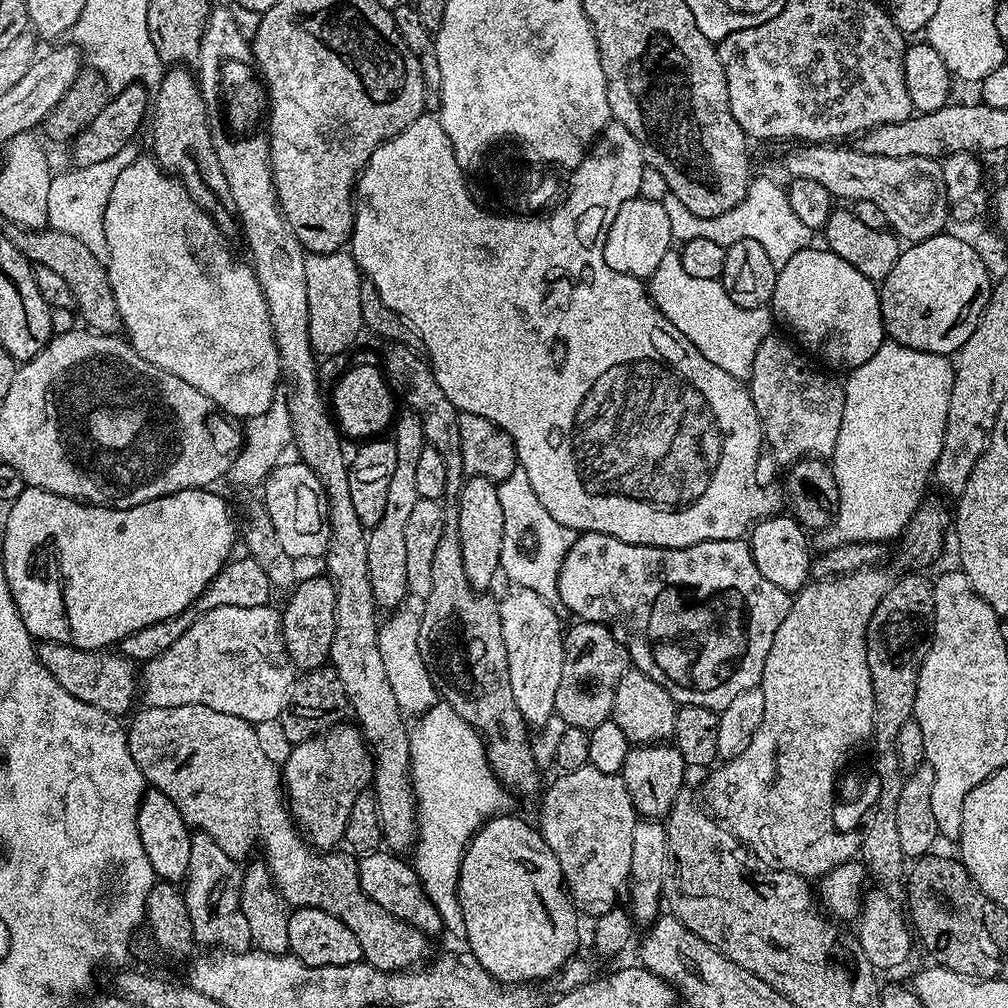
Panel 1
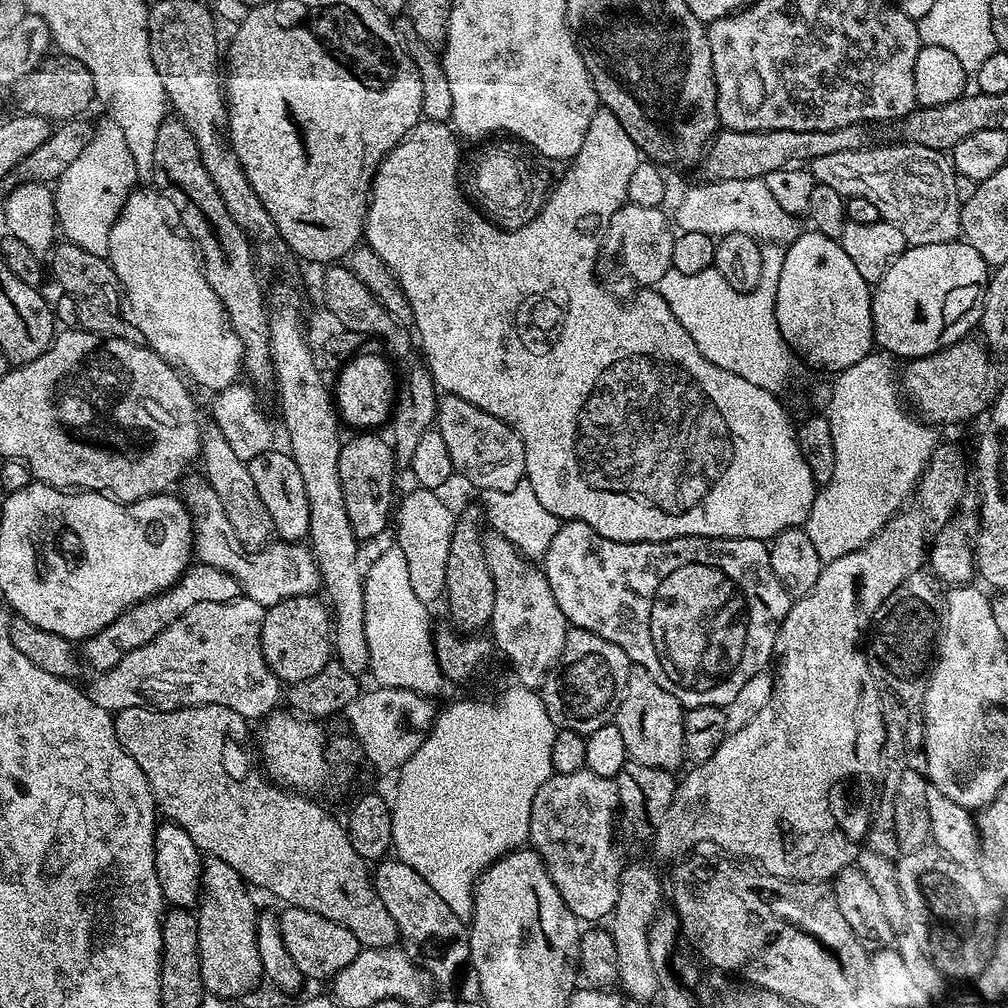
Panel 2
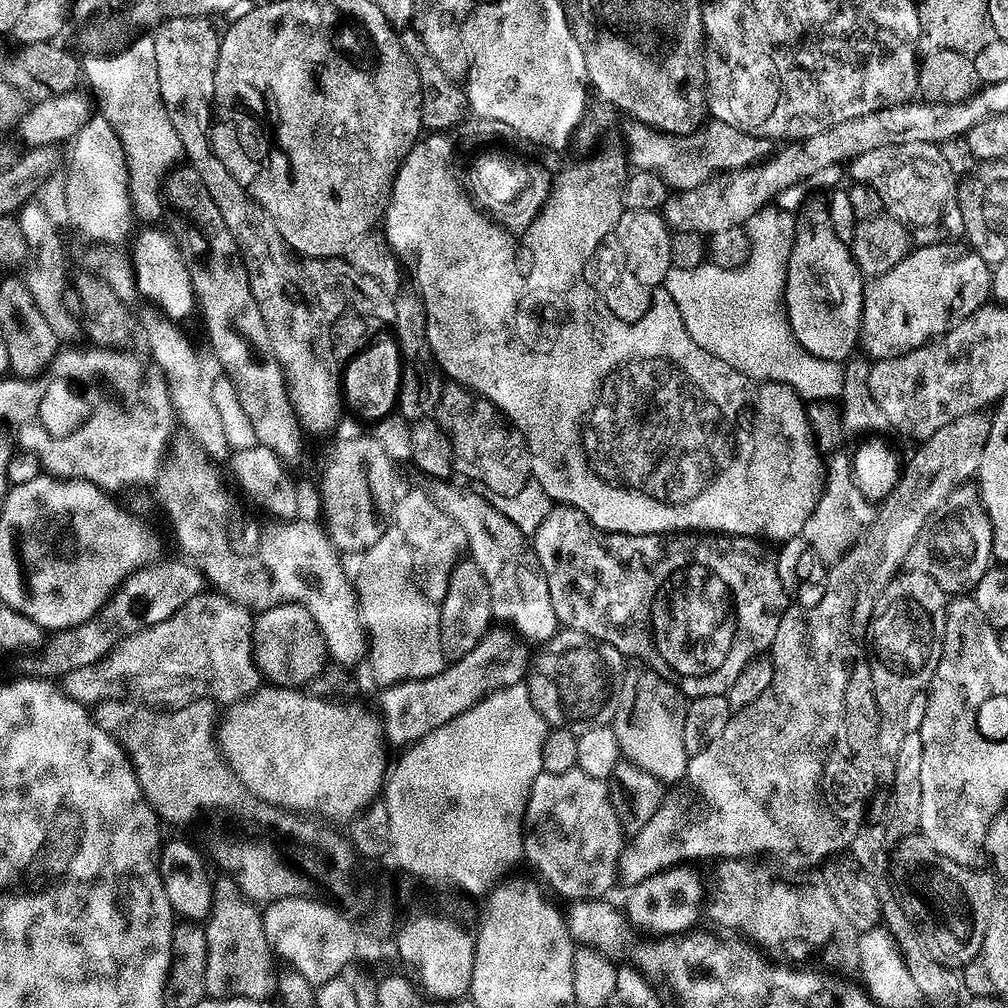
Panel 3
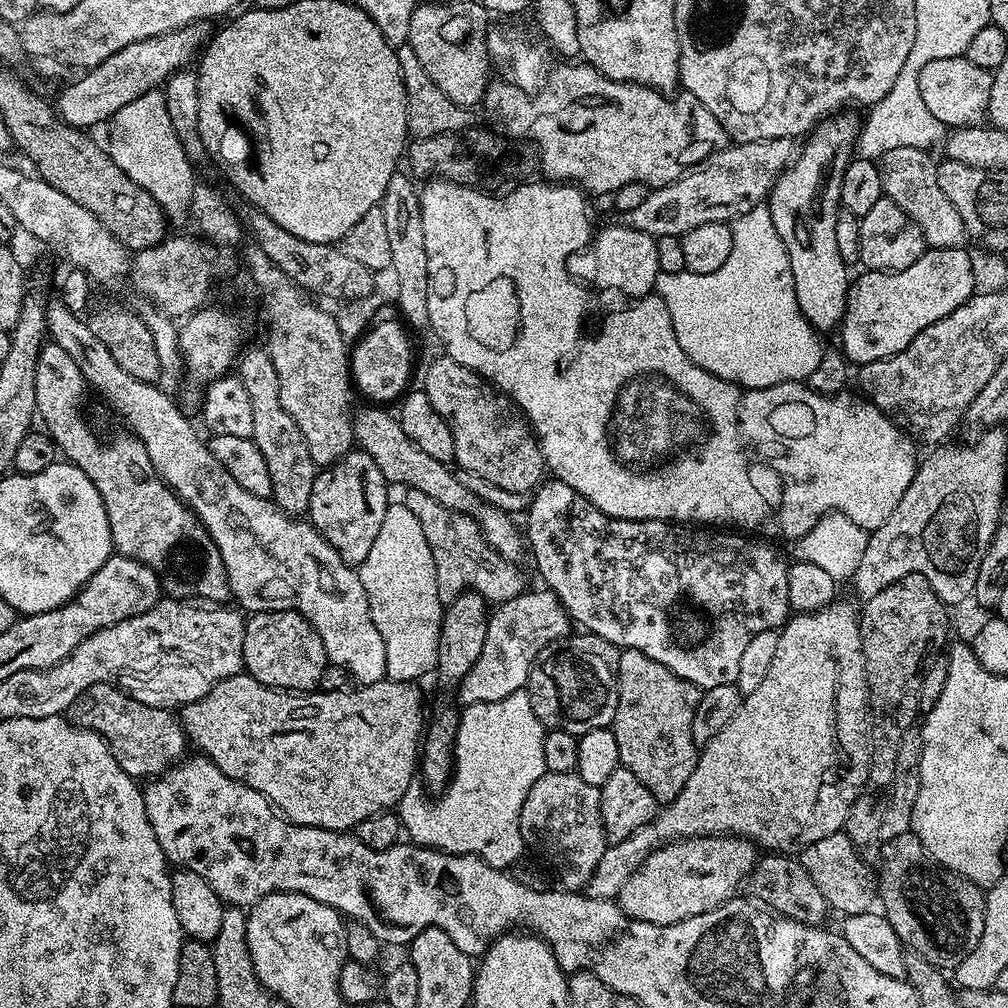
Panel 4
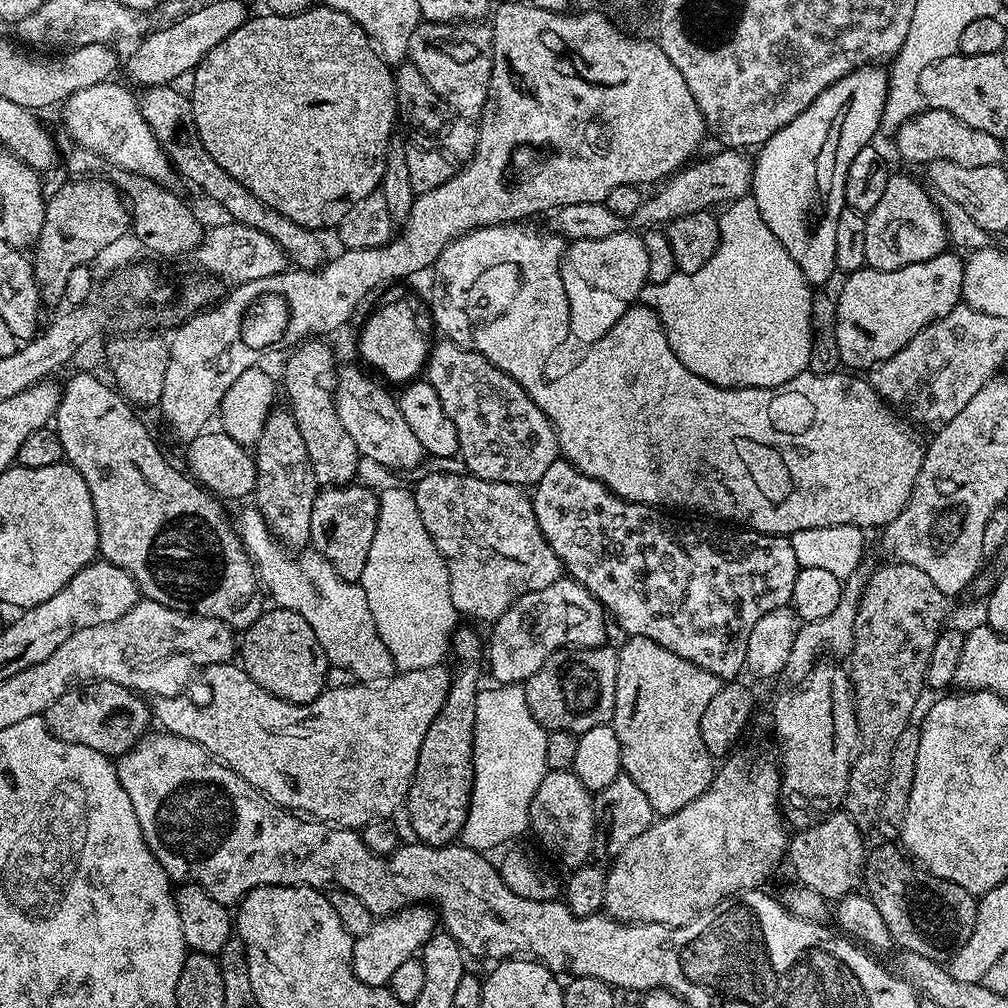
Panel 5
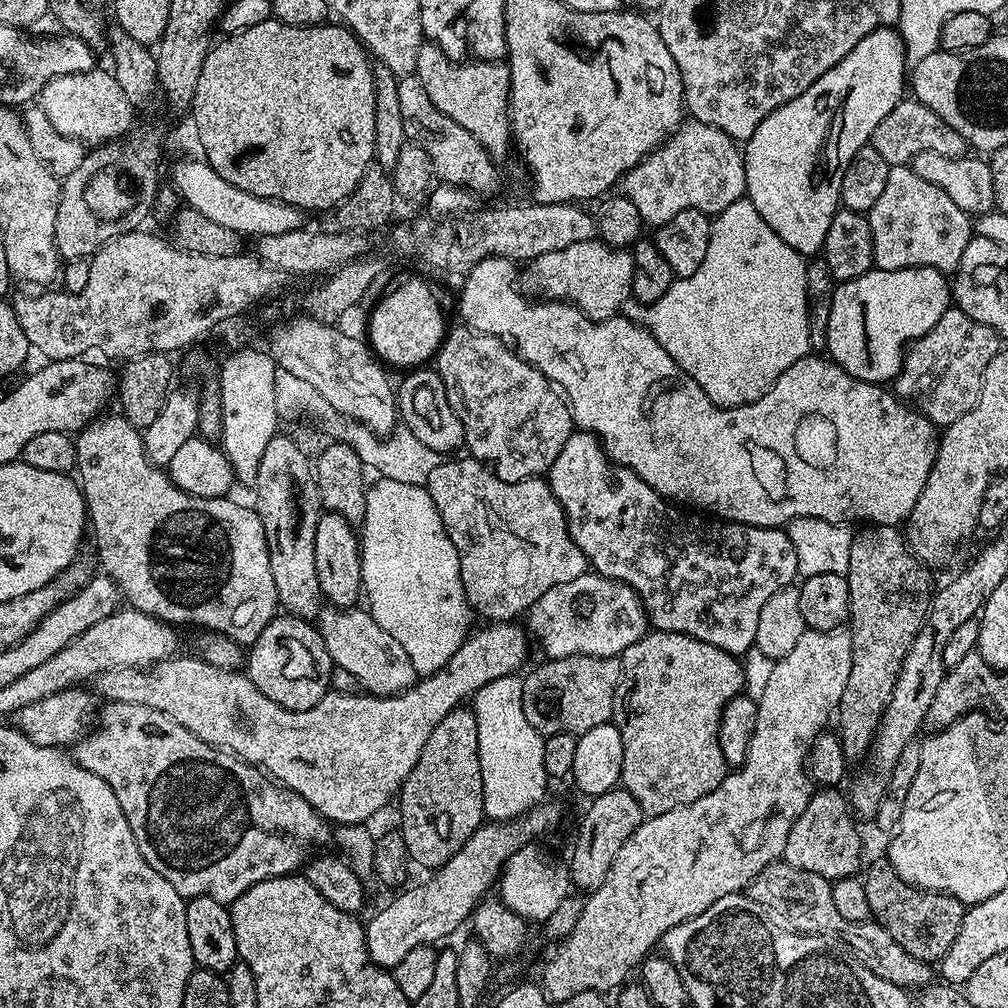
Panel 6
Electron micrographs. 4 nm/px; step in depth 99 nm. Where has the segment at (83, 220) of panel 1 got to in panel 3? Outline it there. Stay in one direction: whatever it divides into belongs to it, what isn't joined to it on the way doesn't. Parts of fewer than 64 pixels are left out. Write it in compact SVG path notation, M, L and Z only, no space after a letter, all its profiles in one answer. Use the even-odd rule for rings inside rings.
M94 114L73 139L70 170L64 186L71 222L92 241L119 245L134 223L127 184L127 166L121 140L102 114Z

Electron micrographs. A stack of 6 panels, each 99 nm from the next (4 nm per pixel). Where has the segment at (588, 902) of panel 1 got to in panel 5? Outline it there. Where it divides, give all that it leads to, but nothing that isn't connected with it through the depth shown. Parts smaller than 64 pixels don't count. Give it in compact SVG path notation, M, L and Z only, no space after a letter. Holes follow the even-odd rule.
M571 770L548 771L542 778L538 790L534 790L534 798L530 802L528 815L531 835L536 835L540 839L539 847L553 861L554 859L561 860L566 866L565 869L571 870L587 864L593 855L596 842L593 799L593 793L589 792L588 787Z

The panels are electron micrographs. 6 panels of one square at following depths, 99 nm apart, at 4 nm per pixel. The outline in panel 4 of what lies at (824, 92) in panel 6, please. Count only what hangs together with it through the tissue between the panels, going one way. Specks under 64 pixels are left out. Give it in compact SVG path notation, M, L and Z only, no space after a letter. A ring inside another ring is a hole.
M844 110L833 114L812 129L803 141L805 144L802 144L796 159L777 178L772 194L766 201L778 230L778 238L782 238L790 258L798 306L820 334L825 334L831 328L832 331L839 329L848 301L850 268L838 254L834 226L836 216L842 210L842 174L849 160L853 159L856 140L862 129L861 117L856 117L852 112L855 111Z

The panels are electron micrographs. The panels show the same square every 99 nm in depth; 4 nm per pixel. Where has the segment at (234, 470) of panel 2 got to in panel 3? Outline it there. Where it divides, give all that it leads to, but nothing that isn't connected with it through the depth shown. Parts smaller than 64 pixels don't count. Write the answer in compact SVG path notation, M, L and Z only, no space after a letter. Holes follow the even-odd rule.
M148 306L138 312L138 328L144 331L144 340L148 343L147 355L151 363L159 368L166 378L166 386L170 394L172 411L185 433L196 440L211 460L224 462L229 459L230 447L225 429L222 427L221 415L214 404L214 382L222 376L215 361L207 355L199 356L188 336L179 328L175 319L169 318L155 307Z

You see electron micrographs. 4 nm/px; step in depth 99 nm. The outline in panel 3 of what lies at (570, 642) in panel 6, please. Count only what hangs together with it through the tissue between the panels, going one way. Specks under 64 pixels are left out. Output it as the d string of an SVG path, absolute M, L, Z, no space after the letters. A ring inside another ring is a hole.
M493 626L470 654L451 661L438 674L425 680L403 680L401 684L387 685L381 691L384 693L378 707L387 739L393 745L403 746L423 741L436 734L431 732L438 731L443 724L451 725L459 720L461 714L488 696L521 683L530 663L530 652L524 646L525 641L511 627Z

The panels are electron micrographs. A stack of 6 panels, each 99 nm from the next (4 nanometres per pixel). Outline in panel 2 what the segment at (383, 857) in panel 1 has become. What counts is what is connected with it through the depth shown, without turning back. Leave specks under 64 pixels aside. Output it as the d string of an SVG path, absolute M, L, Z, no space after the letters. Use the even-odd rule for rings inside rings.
M385 858L375 865L374 883L378 890L378 898L382 898L382 906L390 910L390 918L394 918L398 933L399 947L406 955L411 956L429 977L432 976L440 984L448 984L460 972L460 967L469 963L468 928L465 921L459 920L451 912L450 906L438 898L438 894L414 870L414 866L406 866L406 862L395 858Z

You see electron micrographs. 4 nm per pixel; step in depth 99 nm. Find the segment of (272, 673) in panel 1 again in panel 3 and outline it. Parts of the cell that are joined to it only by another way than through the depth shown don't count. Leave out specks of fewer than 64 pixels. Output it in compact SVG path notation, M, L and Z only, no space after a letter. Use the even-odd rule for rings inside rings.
M205 590L199 596L190 598L190 602L186 602L186 606L182 606L174 614L170 614L170 618L166 618L166 622L158 622L154 626L144 628L140 632L135 632L124 637L120 643L115 644L109 652L106 653L100 660L88 666L82 666L78 670L68 672L62 677L62 688L68 697L72 700L77 700L79 704L85 706L95 706L102 700L115 700L123 697L125 694L127 699L133 702L147 704L149 706L159 706L161 709L181 708L195 700L207 700L211 698L213 701L219 702L221 705L227 706L235 700L240 700L241 697L247 696L251 692L255 692L261 687L262 677L260 671L256 668L256 660L252 657L252 622L254 616L249 609L242 607L240 604L235 604L228 596L222 596L215 590Z

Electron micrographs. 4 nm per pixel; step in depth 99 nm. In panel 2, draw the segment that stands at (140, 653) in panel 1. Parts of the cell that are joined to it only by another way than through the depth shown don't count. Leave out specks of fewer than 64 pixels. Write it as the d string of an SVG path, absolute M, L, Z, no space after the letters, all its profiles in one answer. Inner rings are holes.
M193 563L181 574L176 583L171 584L165 592L159 592L157 596L146 598L134 606L130 606L121 616L114 618L110 626L98 630L98 634L89 636L82 644L82 660L85 665L93 668L93 673L109 672L118 662L130 654L130 650L138 650L146 646L170 622L182 618L192 607L198 606L198 602L226 602L231 604L234 600L239 600L242 593L238 582L226 570L218 570L218 566L209 564Z

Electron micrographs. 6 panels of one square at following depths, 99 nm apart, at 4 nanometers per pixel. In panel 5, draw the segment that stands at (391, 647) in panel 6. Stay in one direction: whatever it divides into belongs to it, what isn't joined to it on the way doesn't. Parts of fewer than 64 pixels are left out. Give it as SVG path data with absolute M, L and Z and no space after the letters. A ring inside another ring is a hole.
M255 506L242 509L240 517L235 517L234 523L236 531L240 533L244 549L248 551L249 558L256 565L256 578L260 582L261 589L266 593L267 599L275 607L289 608L302 614L302 618L310 622L310 630L314 630L314 638L318 638L331 667L350 670L350 674L354 674L360 682L383 682L397 671L396 663L390 658L390 650L386 650L386 642L382 642L374 626L374 618L366 602L366 590L362 585L358 582L343 580L334 570L334 566L330 566L330 562L326 562L326 558L319 556L315 550L295 552L285 548L268 531L260 509Z

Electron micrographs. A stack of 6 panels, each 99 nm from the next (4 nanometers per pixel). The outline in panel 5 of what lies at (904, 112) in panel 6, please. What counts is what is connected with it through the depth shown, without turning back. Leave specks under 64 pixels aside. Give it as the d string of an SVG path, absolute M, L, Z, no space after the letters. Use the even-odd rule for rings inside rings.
M925 107L914 118L910 118L895 133L896 152L908 164L927 166L935 160L958 162L958 166L973 168L974 166L990 166L1003 161L1004 148L1001 137L986 134L984 130L974 130L974 126L966 126L966 122L958 122L954 114L946 114L946 110Z

